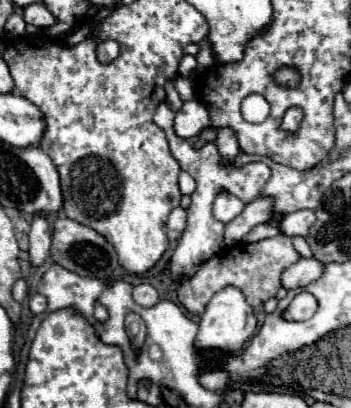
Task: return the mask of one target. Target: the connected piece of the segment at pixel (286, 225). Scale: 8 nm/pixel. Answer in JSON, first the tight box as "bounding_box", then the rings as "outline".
{"bounding_box":[279,210,317,236],"outline":[[[297,210],[281,218],[279,230],[287,236],[307,236],[309,228],[313,226],[313,220],[317,220],[313,210]]]}

